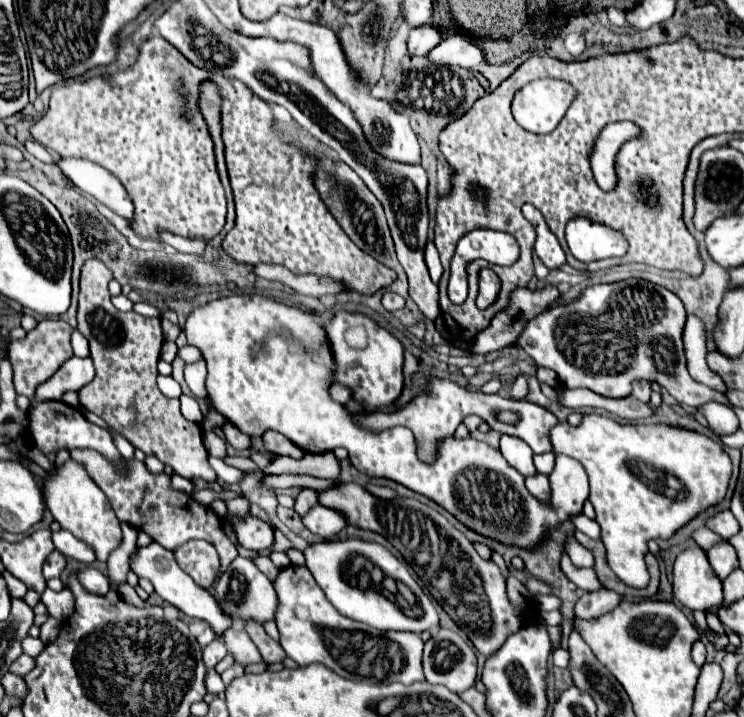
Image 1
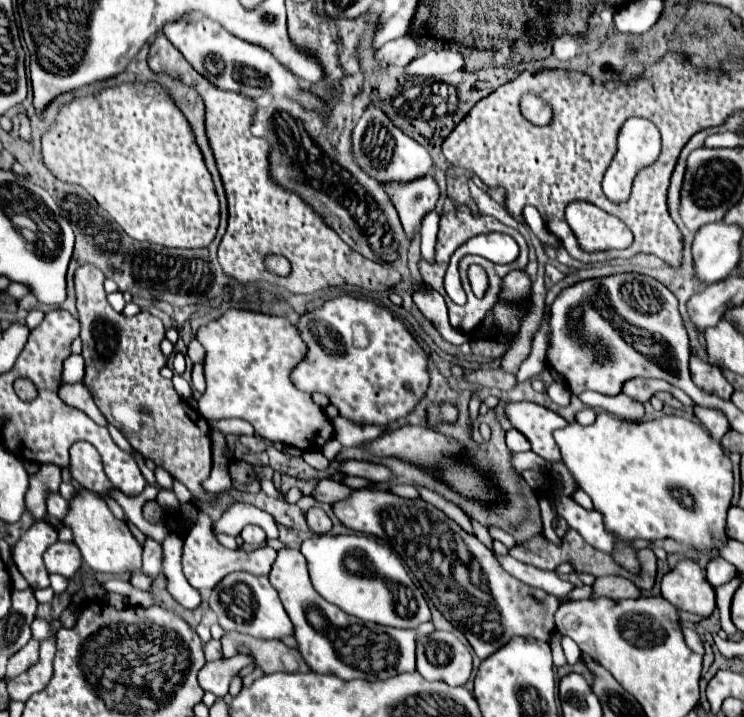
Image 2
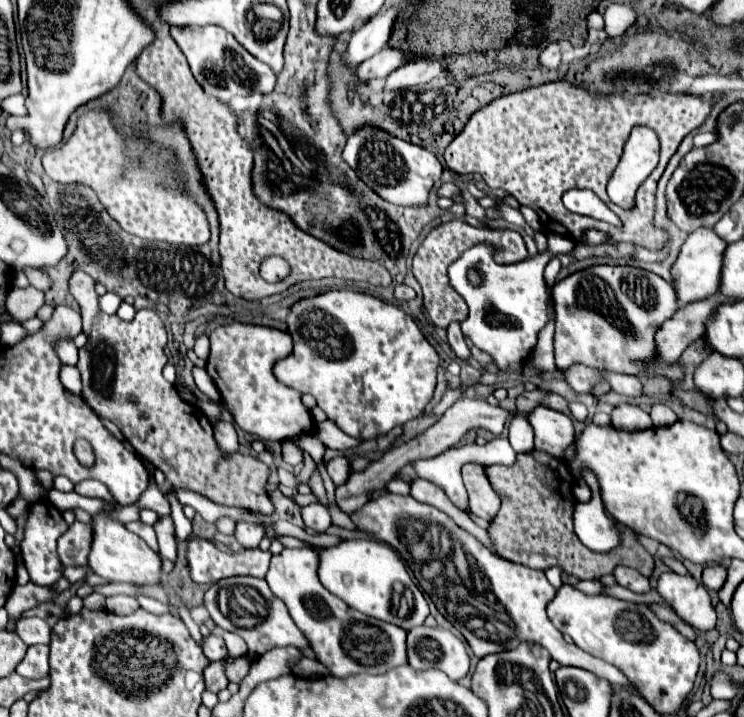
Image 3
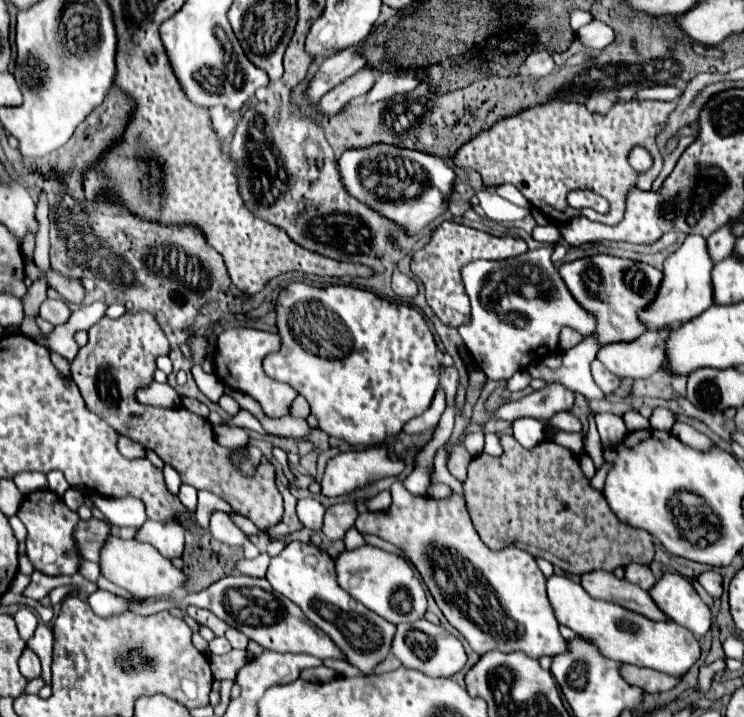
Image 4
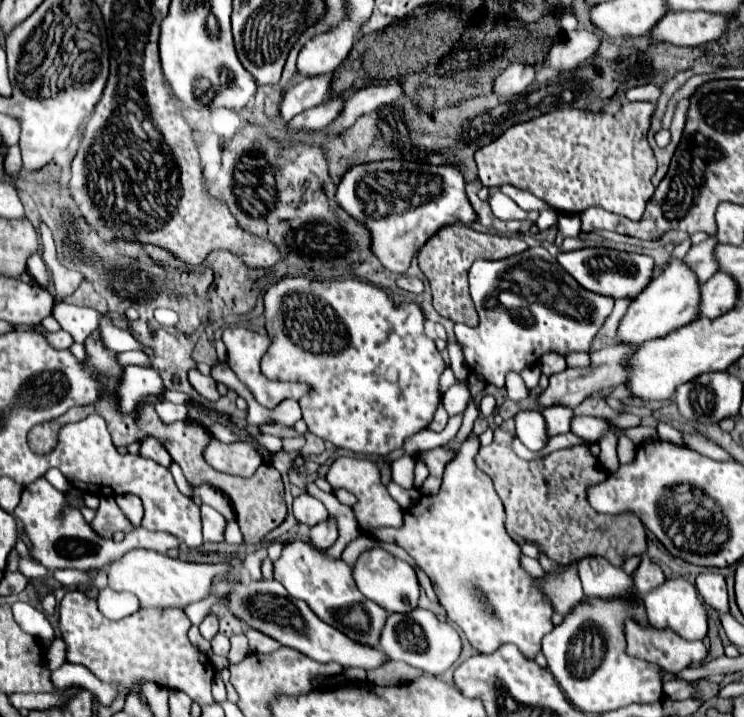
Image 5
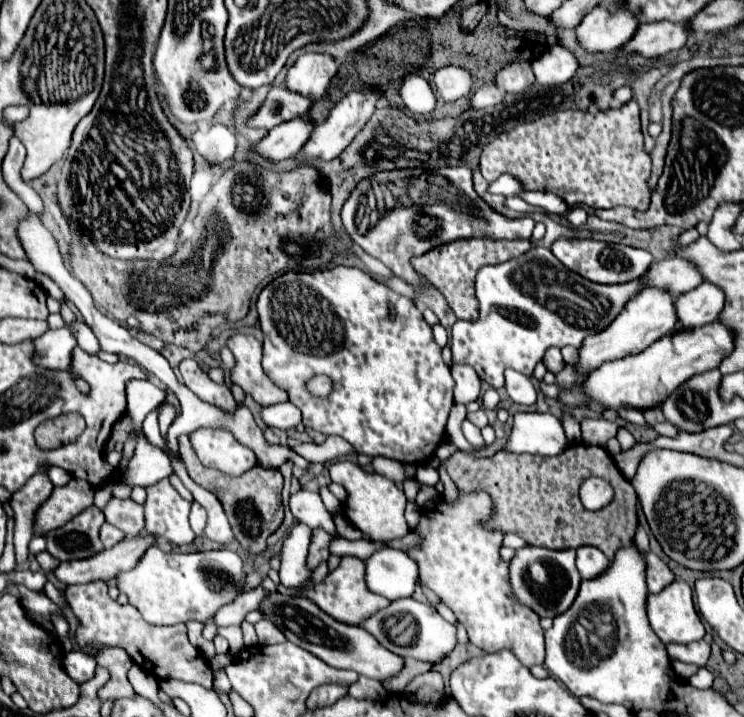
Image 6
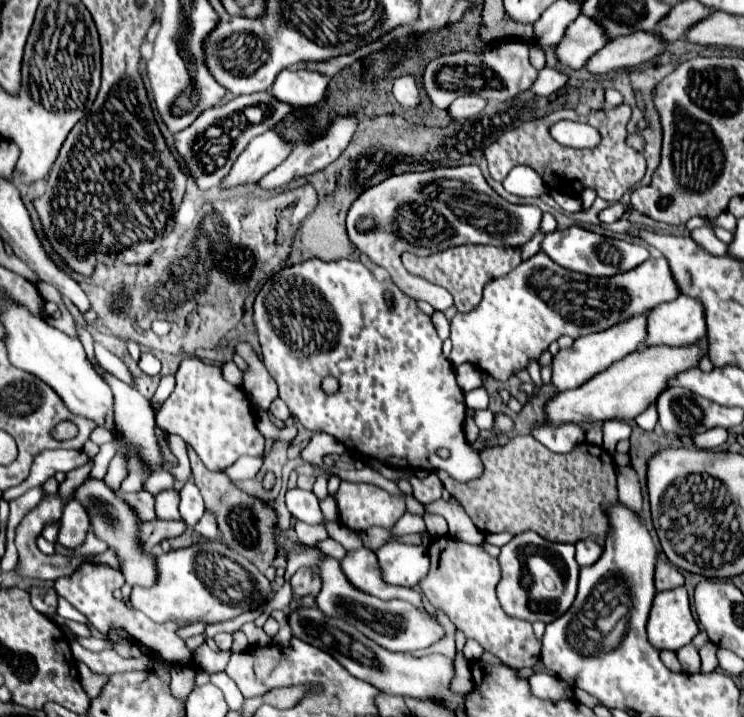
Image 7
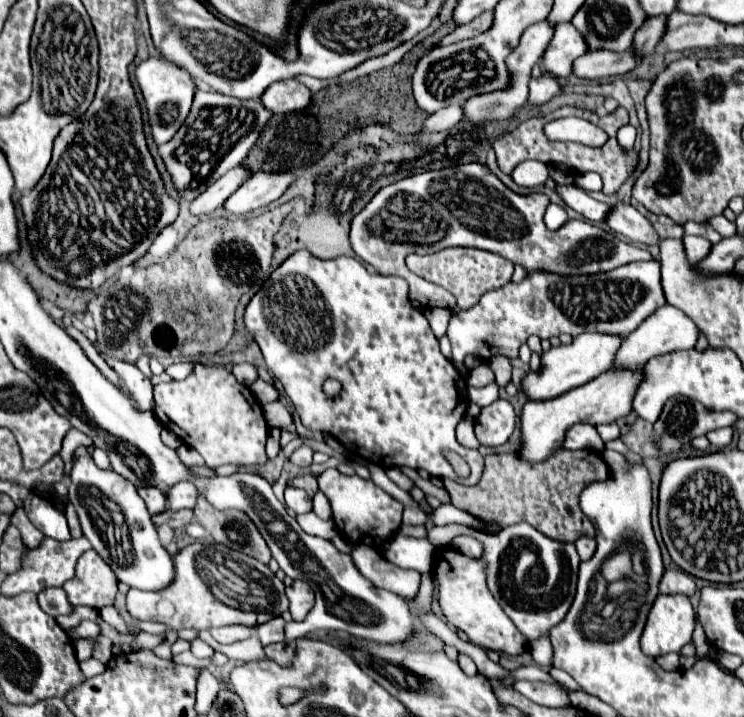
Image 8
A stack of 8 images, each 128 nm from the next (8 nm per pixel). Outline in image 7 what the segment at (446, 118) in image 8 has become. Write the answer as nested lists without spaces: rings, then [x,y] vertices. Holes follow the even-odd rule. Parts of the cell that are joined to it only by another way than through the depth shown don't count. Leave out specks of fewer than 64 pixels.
[[[462,96],[456,98],[450,108],[448,108],[448,118],[450,120],[466,120],[478,112],[482,112],[486,106],[486,100],[476,98],[476,96]]]

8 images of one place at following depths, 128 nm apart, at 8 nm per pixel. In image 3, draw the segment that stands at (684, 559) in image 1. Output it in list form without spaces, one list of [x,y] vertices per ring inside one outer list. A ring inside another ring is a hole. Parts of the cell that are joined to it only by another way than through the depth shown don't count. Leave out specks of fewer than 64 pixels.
[[[664,572],[656,590],[668,602],[668,606],[692,628],[700,632],[714,630],[716,612],[710,604],[710,596],[706,588],[700,586],[694,578],[680,576],[676,572]]]

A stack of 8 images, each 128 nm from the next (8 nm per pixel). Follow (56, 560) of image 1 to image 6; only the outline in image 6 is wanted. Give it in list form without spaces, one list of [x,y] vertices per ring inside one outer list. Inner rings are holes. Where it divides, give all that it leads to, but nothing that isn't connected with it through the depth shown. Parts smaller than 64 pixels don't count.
[[[112,498],[104,508],[106,522],[120,528],[126,536],[138,536],[144,532],[144,506],[132,498]]]

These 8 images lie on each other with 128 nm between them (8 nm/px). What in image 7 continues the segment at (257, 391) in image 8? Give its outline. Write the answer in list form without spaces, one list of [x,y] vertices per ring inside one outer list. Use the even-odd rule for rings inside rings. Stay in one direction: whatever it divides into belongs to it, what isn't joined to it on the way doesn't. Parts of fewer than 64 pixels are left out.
[[[238,344],[236,352],[248,362],[248,370],[244,372],[244,384],[242,384],[248,400],[252,400],[252,404],[256,408],[268,410],[272,400],[278,396],[276,382],[272,380],[272,376],[264,368],[264,364],[258,360],[258,356],[250,344]]]

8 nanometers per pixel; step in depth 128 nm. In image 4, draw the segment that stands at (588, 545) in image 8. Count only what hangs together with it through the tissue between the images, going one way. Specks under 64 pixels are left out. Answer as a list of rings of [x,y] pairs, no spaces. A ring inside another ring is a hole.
[[[592,570],[582,576],[582,588],[596,600],[606,600],[612,604],[620,604],[622,608],[636,610],[638,614],[650,620],[668,620],[652,602],[650,594],[640,586],[628,582],[626,578],[618,580],[614,572]]]

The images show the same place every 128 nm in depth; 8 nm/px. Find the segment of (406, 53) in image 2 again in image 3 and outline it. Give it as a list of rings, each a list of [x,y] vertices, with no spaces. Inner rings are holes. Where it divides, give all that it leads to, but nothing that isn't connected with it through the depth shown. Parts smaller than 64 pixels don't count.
[[[386,46],[386,48],[382,48],[380,54],[368,58],[364,64],[360,64],[356,68],[356,76],[358,76],[358,82],[370,82],[370,80],[386,78],[390,72],[394,72],[402,64],[404,64],[402,52]]]

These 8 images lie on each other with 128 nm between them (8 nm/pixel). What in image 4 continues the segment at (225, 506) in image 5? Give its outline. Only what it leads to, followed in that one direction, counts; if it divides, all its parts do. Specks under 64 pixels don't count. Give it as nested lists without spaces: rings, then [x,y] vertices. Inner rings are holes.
[[[228,514],[228,516],[232,518],[232,522],[234,522],[244,534],[260,534],[258,528],[256,528],[248,518],[244,518],[244,516],[240,516],[240,514]]]

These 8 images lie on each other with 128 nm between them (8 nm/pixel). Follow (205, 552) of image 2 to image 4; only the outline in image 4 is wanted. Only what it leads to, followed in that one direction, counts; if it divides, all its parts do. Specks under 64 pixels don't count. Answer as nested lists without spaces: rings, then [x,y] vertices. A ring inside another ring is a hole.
[[[264,552],[264,554],[260,554],[260,556],[254,558],[254,560],[240,560],[240,562],[236,564],[236,570],[238,570],[240,574],[264,578],[264,576],[266,576],[268,562],[270,562],[270,556]]]

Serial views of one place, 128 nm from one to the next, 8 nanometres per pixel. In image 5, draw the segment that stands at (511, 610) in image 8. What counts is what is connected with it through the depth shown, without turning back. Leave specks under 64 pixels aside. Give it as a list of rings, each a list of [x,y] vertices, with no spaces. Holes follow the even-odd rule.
[[[576,562],[562,564],[556,572],[546,572],[544,578],[536,578],[536,588],[550,600],[554,612],[562,616],[584,598]]]

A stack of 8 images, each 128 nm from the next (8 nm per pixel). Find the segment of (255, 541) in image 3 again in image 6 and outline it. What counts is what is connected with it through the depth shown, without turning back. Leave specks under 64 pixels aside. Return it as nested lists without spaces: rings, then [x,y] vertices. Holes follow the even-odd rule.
[[[194,500],[192,510],[190,510],[190,526],[200,536],[204,532],[204,524],[206,524],[206,510]]]

